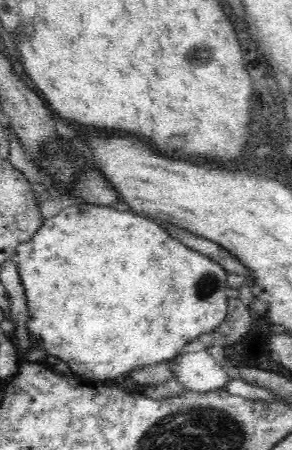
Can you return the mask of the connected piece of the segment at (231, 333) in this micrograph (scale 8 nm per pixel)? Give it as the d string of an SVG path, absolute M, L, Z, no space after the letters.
M239 298L228 299L228 310L224 322L209 333L205 333L202 339L211 345L230 346L232 342L238 342L244 334L248 334L252 324L252 316Z

